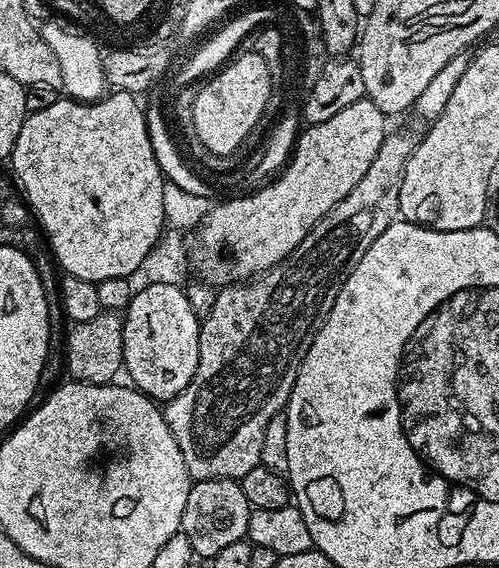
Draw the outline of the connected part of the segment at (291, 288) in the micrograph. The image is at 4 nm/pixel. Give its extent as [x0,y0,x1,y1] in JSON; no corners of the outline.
[162,131,417,481]

